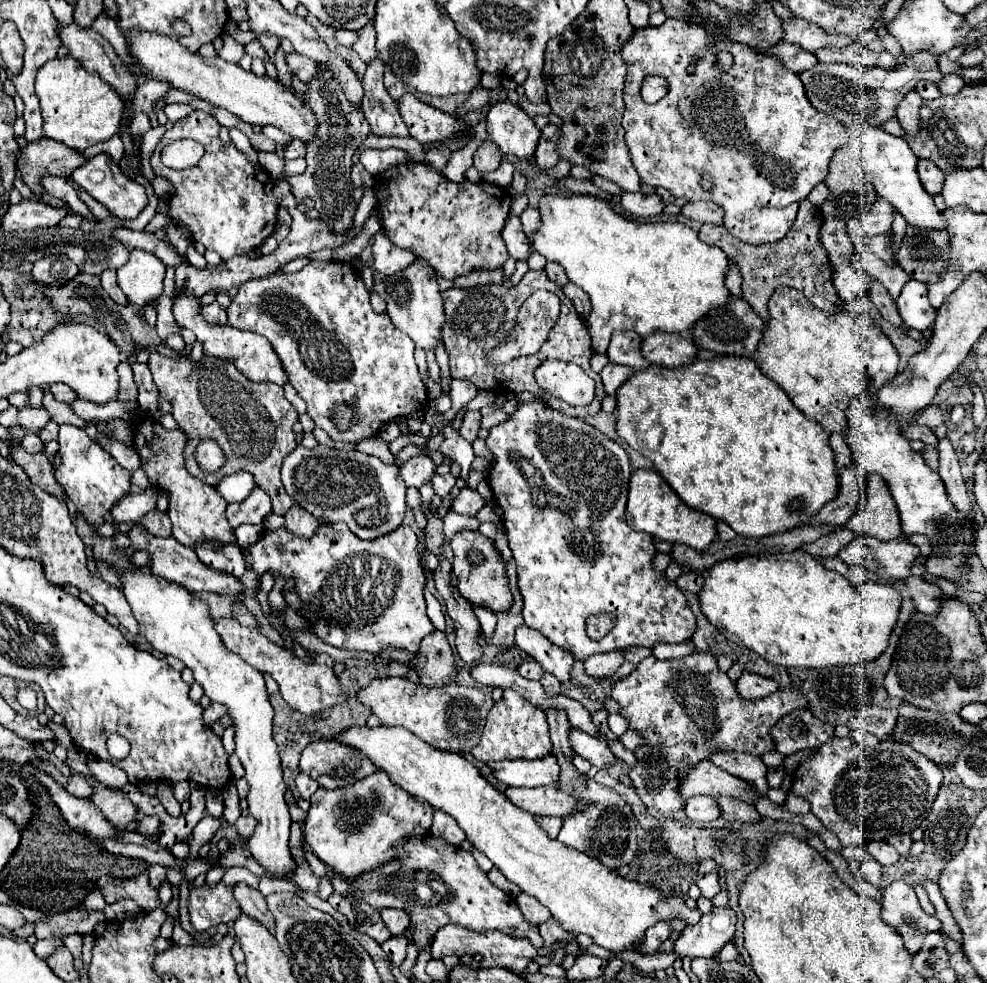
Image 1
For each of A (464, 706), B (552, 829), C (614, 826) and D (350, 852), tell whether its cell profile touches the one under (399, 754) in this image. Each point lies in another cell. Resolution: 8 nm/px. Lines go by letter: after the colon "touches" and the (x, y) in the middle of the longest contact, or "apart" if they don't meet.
A: touches (423, 739)
B: touches (543, 829)
C: touches (585, 853)
D: touches (404, 789)

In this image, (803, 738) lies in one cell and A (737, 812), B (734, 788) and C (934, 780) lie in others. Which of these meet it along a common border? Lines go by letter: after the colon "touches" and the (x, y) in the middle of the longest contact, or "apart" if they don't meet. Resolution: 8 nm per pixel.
A: apart
B: apart
C: touches (824, 743)

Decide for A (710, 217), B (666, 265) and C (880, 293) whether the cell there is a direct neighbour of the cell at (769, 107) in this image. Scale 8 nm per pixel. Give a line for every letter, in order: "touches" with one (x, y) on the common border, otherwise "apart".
A: touches (714, 203)
B: apart
C: apart

